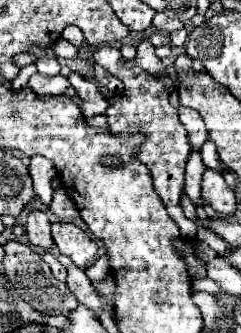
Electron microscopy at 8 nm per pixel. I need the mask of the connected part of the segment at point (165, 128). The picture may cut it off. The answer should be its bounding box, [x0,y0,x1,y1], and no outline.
[92,46,196,238]

